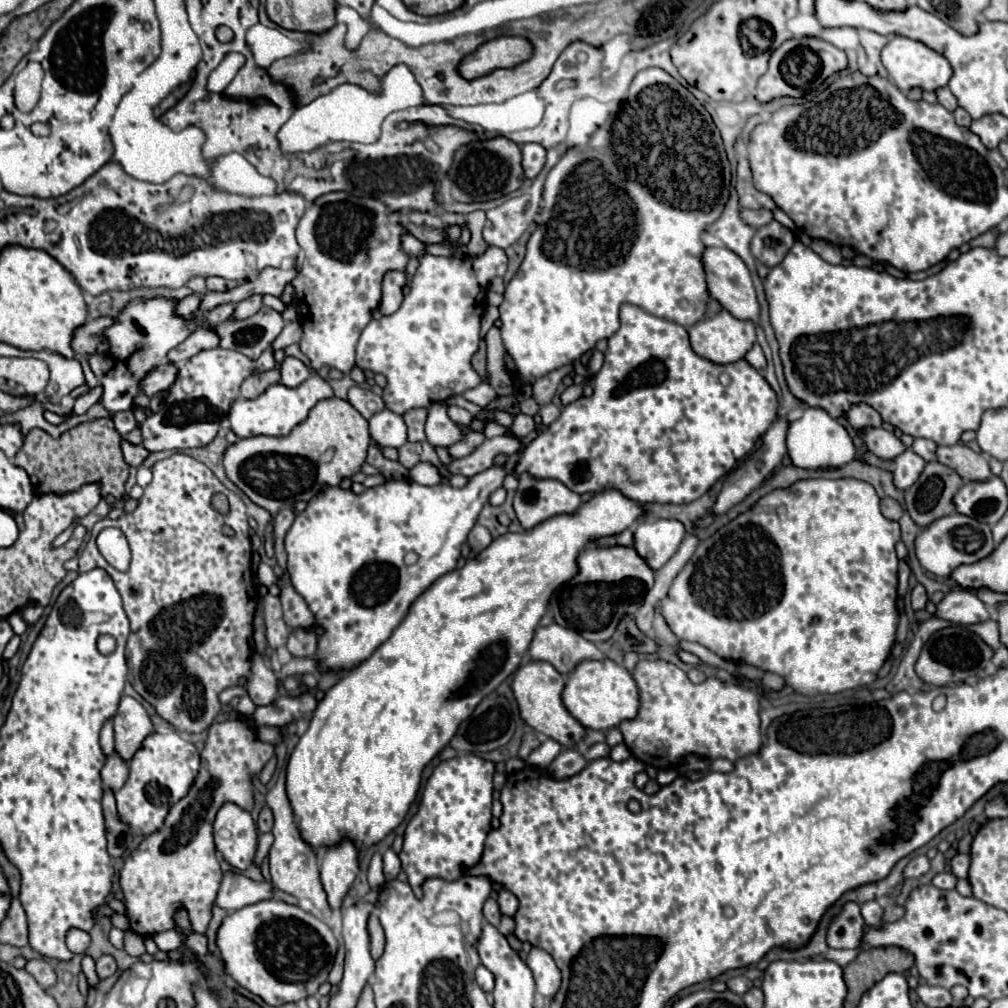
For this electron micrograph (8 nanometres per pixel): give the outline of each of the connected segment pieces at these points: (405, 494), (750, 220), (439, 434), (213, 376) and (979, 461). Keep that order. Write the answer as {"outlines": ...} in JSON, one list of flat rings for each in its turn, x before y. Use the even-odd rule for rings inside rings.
{"outlines":[[[491,466,489,470,471,476,463,488,453,488,449,484,421,486,411,478,387,480,381,486,365,488,361,494,343,490,341,486,325,486,307,502,307,508,295,516,295,522,285,536,285,550,289,580,313,612,315,626,323,630,313,656,319,672,339,674,359,666,391,636,413,600,439,576,455,570,461,546,475,526,483,504,487,504,489,496,503,486,505,474,507,470,503,466],[409,550,419,554,419,560,411,566,405,564,405,554]],[[741,208,741,220,745,220,745,224,749,224,751,228,761,228,765,224,769,224,773,220,771,210,747,210]],[[437,402,429,406,429,416,427,416,427,424,425,424,425,436,427,442,437,448,449,448,455,442,463,440,465,432,451,422,451,418,447,416,447,404,445,402]],[[225,348,201,350,187,364,181,366,175,384,165,396,165,404,139,426,143,434,141,444,149,452,185,450,209,444,217,436,221,420,227,418,231,402,239,398,241,382,253,372,263,372,271,368,275,368,273,348,267,348,259,360,251,360,241,352]],[[965,444,937,446,937,462,957,470,965,482,987,480,991,476,991,470,989,470,985,456,973,452]]]}

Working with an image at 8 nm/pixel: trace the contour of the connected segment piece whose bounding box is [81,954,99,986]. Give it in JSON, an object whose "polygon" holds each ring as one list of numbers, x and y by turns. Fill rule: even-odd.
{"polygon":[[89,954,83,956,83,960,81,960,81,968,83,968,83,972,85,972,87,980,89,980,89,986,97,986,99,978,97,978,97,974,95,974,95,960,93,960]]}

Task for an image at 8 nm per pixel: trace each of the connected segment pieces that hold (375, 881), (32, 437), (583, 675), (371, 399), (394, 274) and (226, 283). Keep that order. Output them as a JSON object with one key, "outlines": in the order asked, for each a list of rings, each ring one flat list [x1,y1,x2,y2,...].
{"outlines":[[[373,854,371,864,369,864,369,874,367,874,367,876,369,876,369,886,371,886,371,890,379,890,379,888,385,884,381,854]],[[111,418,79,424,67,430,61,438,51,438,43,430,31,430,13,462,27,470,35,494,61,494,77,490,87,482,101,482,101,496,115,496,121,500,125,496,125,482,129,476,129,466,121,452,121,438,123,436,115,430]],[[583,660,569,674,565,688,561,692,563,704,569,714,583,726,591,730,609,730,623,720,635,718,639,710,639,690,631,672,613,660]],[[355,386,349,394,349,402,353,406,357,406,357,410,363,414,363,416,373,416,375,412,379,412,383,408,383,400,371,392,371,390,363,390,359,386]],[[389,270,383,278,383,298,381,298,381,314,393,314,401,302,403,302,403,286,407,284,405,280,405,272,399,270]],[[209,276,207,278,207,290,217,290,217,292,223,292,223,290,229,290,233,288,237,282,233,280,225,280,221,276]]]}

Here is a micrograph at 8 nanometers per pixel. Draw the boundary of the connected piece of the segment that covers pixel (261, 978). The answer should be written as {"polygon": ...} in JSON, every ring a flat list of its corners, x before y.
{"polygon":[[263,900,251,906,245,906,233,914,229,914,217,936,217,948,221,952,221,960,225,962,225,972,249,992,261,996,271,1006,281,1006,287,1002,299,1002,301,998,317,994,317,988,327,982,329,968,337,956,337,940,331,928,315,918,313,914,301,910,295,904,287,904,283,900]]}

